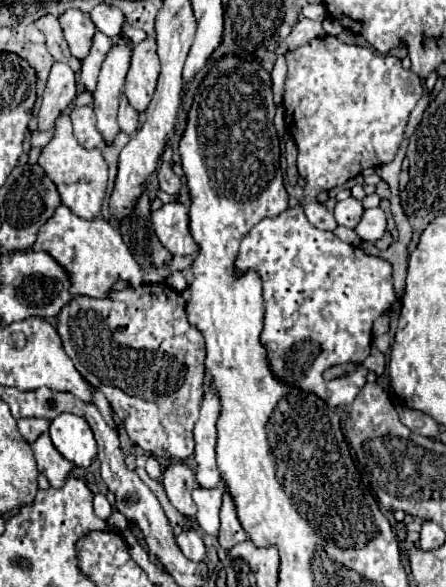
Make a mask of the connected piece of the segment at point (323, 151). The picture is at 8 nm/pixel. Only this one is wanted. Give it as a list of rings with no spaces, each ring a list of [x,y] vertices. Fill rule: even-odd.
[[[331,35],[313,39],[295,51],[287,51],[285,61],[287,79],[283,91],[283,107],[285,119],[291,123],[289,135],[299,149],[299,175],[307,177],[307,199],[315,199],[321,191],[329,191],[337,185],[347,183],[367,167],[379,167],[393,161],[403,139],[403,129],[407,125],[409,113],[423,97],[423,83],[413,71],[405,71],[401,67],[401,61],[393,55],[381,55],[371,47],[347,45]],[[407,83],[413,85],[413,91],[405,89]]]

